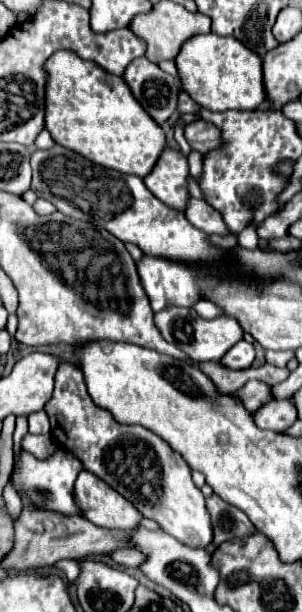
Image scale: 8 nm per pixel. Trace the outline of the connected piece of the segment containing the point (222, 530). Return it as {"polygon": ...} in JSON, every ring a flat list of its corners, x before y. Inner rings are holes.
{"polygon":[[211,495,207,499,207,511,211,513,211,519,213,519,213,533,215,533,213,543,215,545,221,545,223,541,229,541,235,537,245,539,255,533,255,527,251,525,249,517,243,511,235,509,233,505,225,503,217,495]]}

